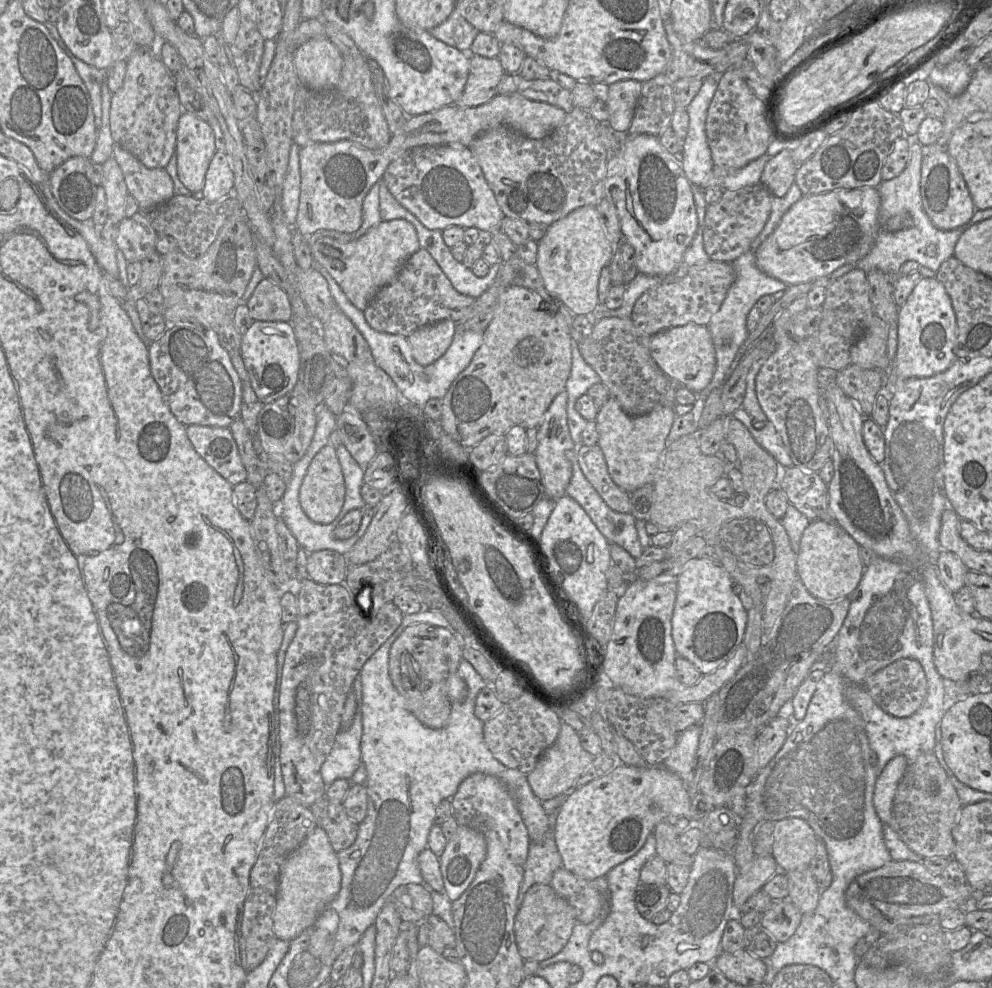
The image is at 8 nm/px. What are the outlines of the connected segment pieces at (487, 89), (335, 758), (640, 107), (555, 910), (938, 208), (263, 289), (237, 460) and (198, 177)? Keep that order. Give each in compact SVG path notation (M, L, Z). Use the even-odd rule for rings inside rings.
M474 55L469 57L469 75L462 95L454 103L459 107L476 107L490 101L497 92L497 86L505 71L496 58Z
M360 674L354 681L353 691L356 696L356 713L353 723L349 729L339 731L330 754L321 766L322 779L327 787L337 779L350 780L354 772L362 764L363 697Z
M660 73L642 83L641 94L627 135L649 134L659 137L671 126L674 111L673 82L665 73Z
M534 884L524 899L514 920L514 935L523 960L541 962L559 953L569 940L576 923L573 908L549 884Z
M946 149L935 150L923 157L920 193L925 213L940 230L948 231L965 225L976 210L966 183Z
M268 278L260 281L246 304L255 321L290 322L292 317L288 294Z
M188 425L186 434L195 451L230 485L246 481L247 472L228 427Z
M183 111L177 125L176 155L178 177L187 189L202 191L215 152L215 135L209 123Z

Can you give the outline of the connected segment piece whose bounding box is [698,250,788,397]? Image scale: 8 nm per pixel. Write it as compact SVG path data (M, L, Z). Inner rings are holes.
M748 250L739 256L734 262L736 279L727 292L727 295L718 310L711 318L708 329L711 333L716 353L716 369L709 385L702 394L706 397L712 390L721 387L730 375L730 367L743 343L746 341L749 331L747 329L747 317L757 300L764 295L773 295L785 291L788 285L763 273L756 264L755 252Z

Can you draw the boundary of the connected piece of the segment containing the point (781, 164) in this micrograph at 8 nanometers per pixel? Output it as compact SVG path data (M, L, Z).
M784 149L767 161L760 182L773 196L783 197L795 183L797 168L792 150Z

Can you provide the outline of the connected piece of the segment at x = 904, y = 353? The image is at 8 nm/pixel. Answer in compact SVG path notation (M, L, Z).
M922 277L915 285L906 303L899 308L898 348L887 376L891 378L928 378L946 371L956 360L954 353L956 339L956 314L944 285L936 277Z

